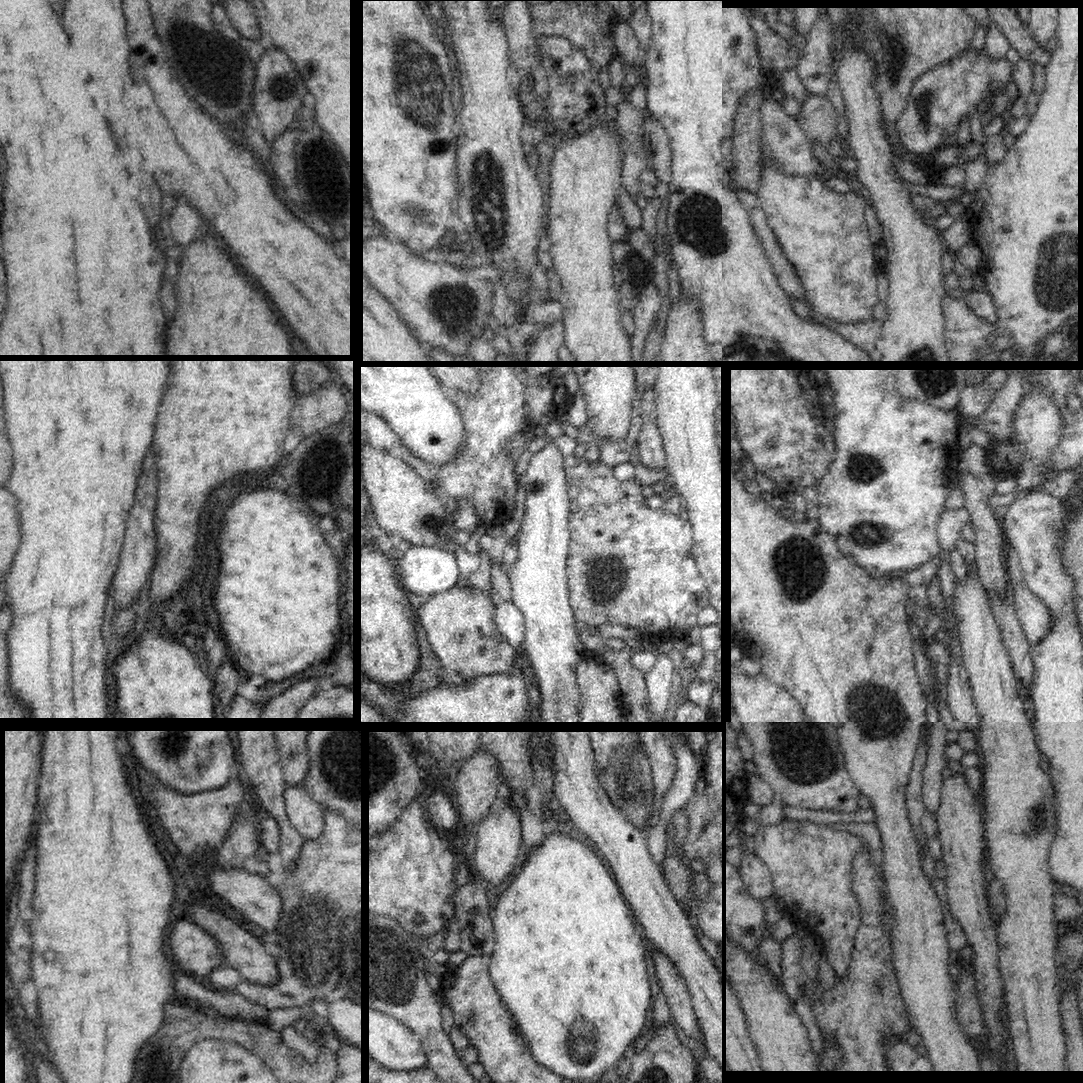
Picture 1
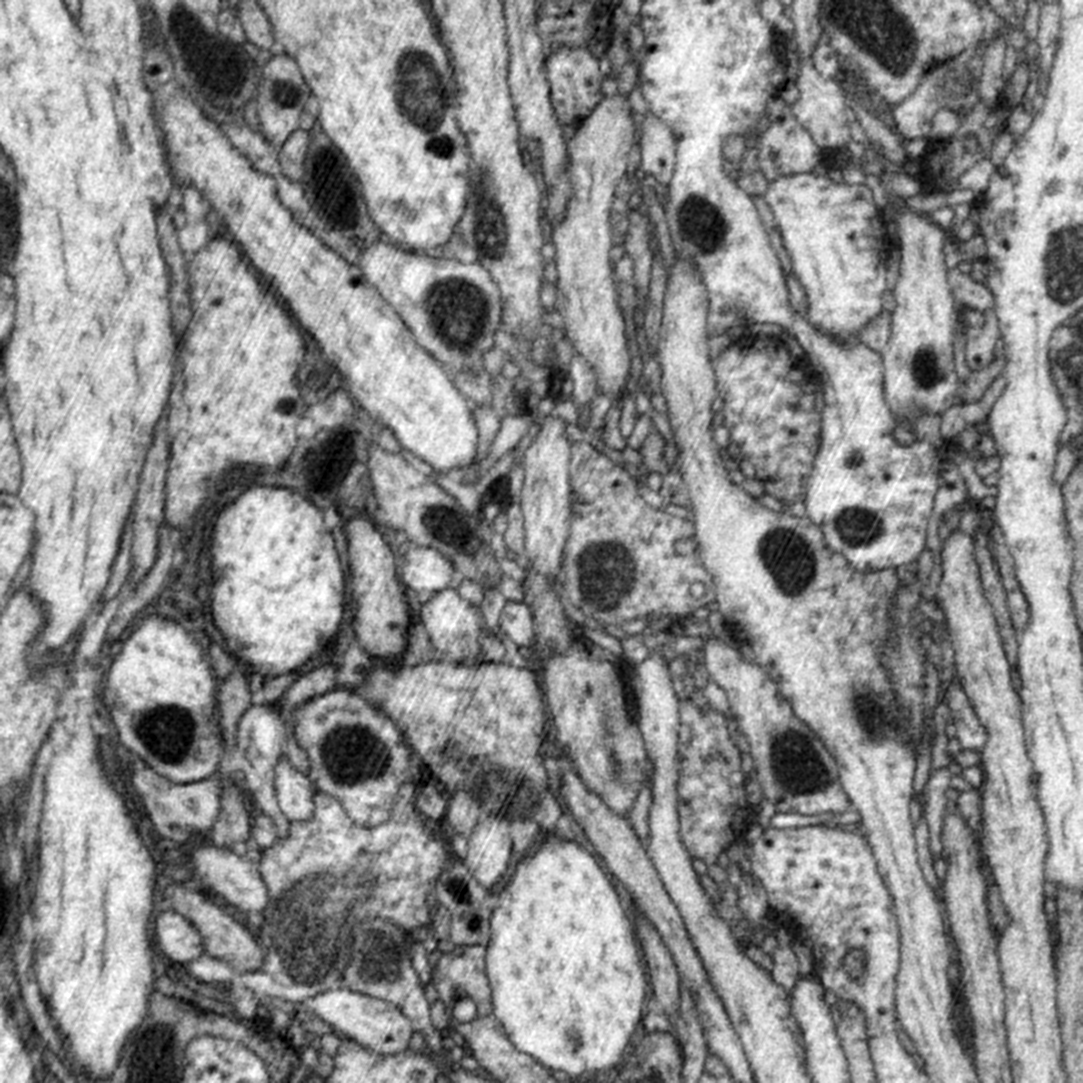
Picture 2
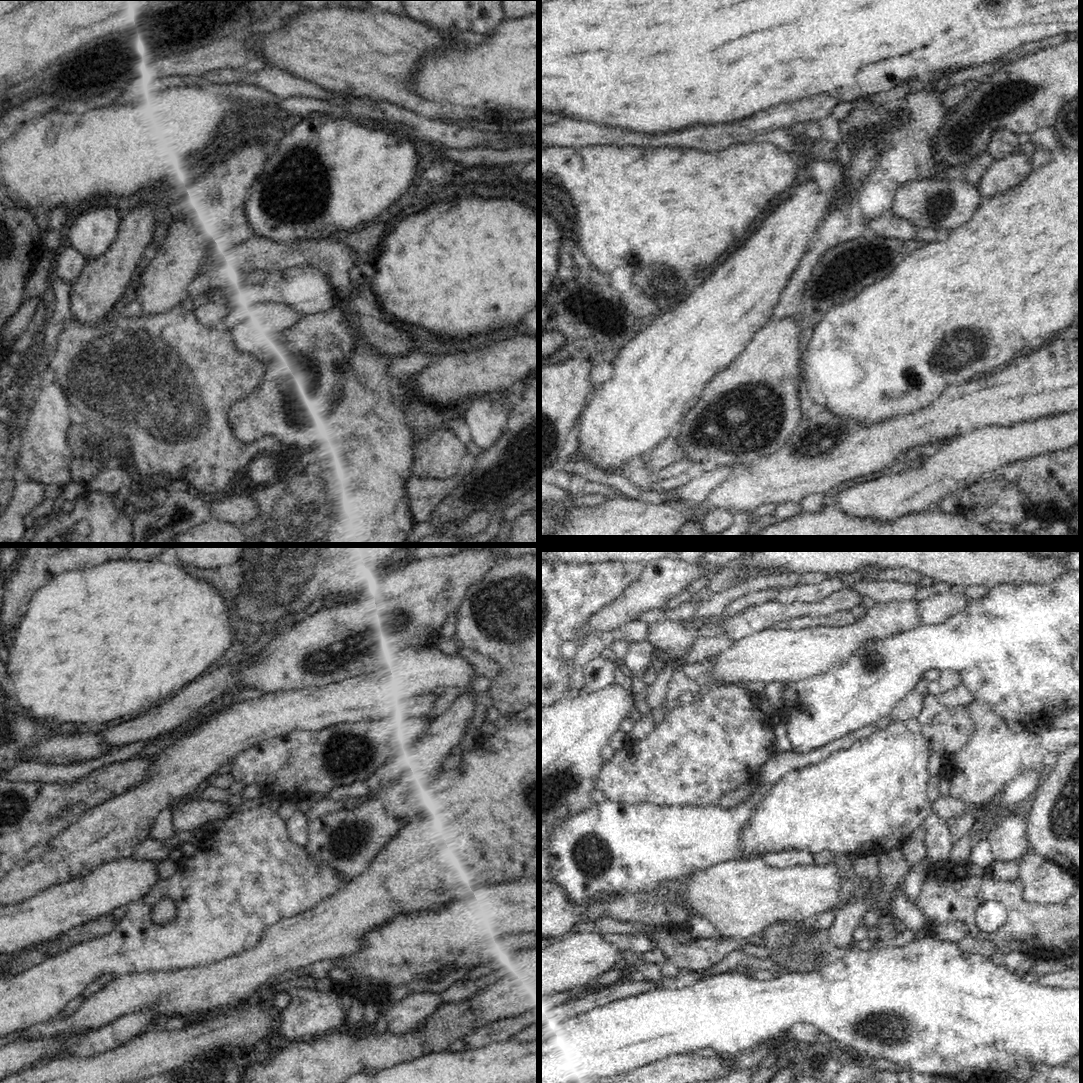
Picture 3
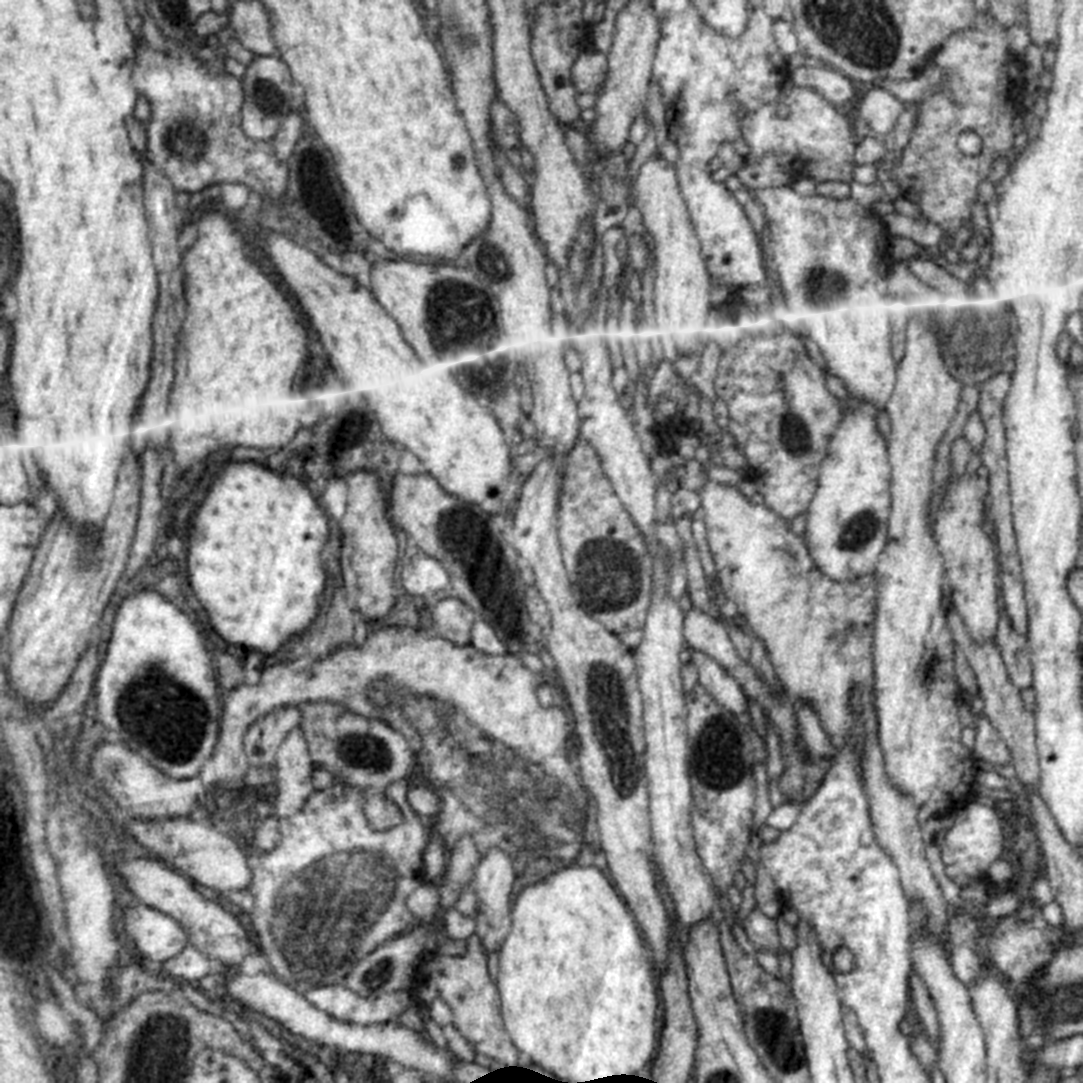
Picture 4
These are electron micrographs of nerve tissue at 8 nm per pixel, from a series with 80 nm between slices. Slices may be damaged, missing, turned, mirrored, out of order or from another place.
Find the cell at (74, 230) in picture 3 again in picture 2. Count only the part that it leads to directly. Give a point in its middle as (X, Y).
(180, 940)

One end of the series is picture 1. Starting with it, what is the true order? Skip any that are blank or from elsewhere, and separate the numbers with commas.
1, 2, 3, 4

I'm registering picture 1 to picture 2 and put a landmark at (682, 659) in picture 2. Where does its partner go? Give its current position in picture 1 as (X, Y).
(681, 665)

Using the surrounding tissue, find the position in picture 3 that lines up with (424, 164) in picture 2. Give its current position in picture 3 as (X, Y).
(891, 360)

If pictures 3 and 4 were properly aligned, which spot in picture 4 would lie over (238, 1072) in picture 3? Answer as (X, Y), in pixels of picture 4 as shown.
(1018, 910)

